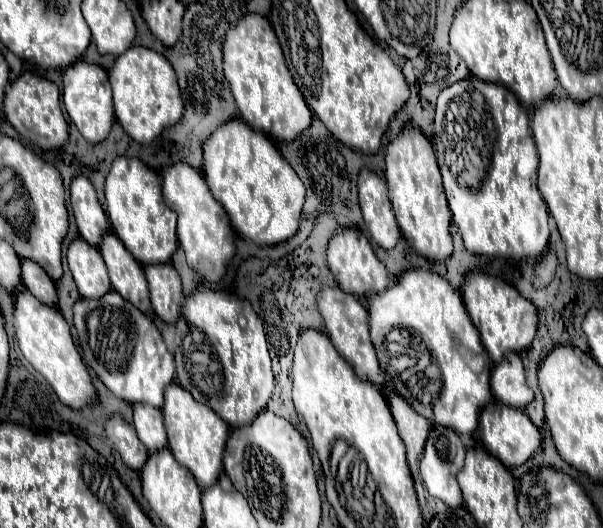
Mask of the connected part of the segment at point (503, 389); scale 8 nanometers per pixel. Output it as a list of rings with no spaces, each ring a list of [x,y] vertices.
[[[508,354],[490,376],[492,394],[502,404],[512,404],[514,408],[524,408],[522,404],[532,402],[534,394],[526,386],[524,366],[518,354]]]

